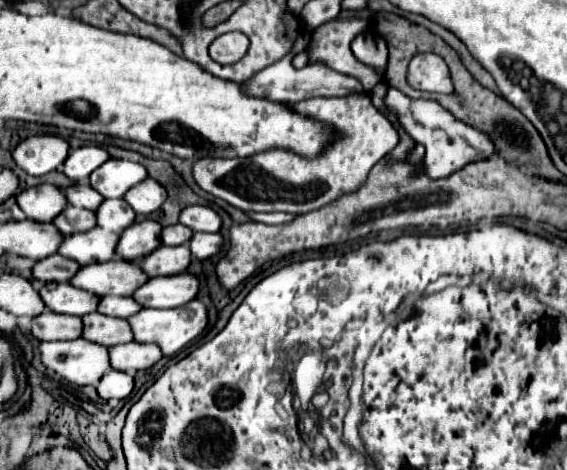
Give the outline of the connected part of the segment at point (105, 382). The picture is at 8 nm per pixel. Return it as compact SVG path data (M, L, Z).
M109 369L97 387L101 399L113 399L113 397L125 399L131 391L133 391L133 377L115 369Z

